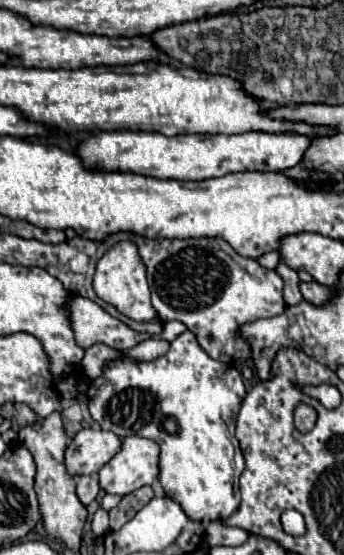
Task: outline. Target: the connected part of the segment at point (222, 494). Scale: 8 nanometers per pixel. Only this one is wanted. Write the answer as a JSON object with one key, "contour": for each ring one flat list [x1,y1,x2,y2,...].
{"contour":[[191,331,181,333,171,343,169,353,155,361,135,363,131,359,121,359,117,363,109,363,103,375,95,379,87,391,91,417,101,425,101,429,117,433,121,439,137,435,159,443,159,481,163,489,183,507,187,517,205,525,217,519,227,519,235,509,239,509,239,477,245,469,245,459,235,437,235,419,243,397,245,385,241,373,227,363,211,359]]}

